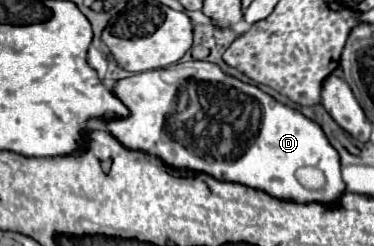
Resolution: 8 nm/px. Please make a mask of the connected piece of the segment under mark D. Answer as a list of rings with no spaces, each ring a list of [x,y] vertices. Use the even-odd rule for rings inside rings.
[[[188,61],[188,63],[174,63],[174,67],[154,69],[136,73],[126,79],[118,79],[114,83],[112,93],[128,107],[130,115],[126,119],[110,119],[102,121],[110,127],[110,133],[130,149],[146,151],[160,157],[164,163],[190,169],[198,173],[208,173],[222,181],[242,183],[246,187],[254,187],[266,191],[272,197],[296,201],[296,203],[326,203],[334,205],[340,195],[346,191],[346,185],[340,175],[340,157],[326,139],[324,131],[312,119],[306,119],[300,111],[278,103],[268,93],[260,91],[256,85],[242,83],[236,77],[226,75],[216,63],[208,61]],[[298,167],[318,167],[326,175],[324,189],[304,189],[298,179],[294,177]]]

